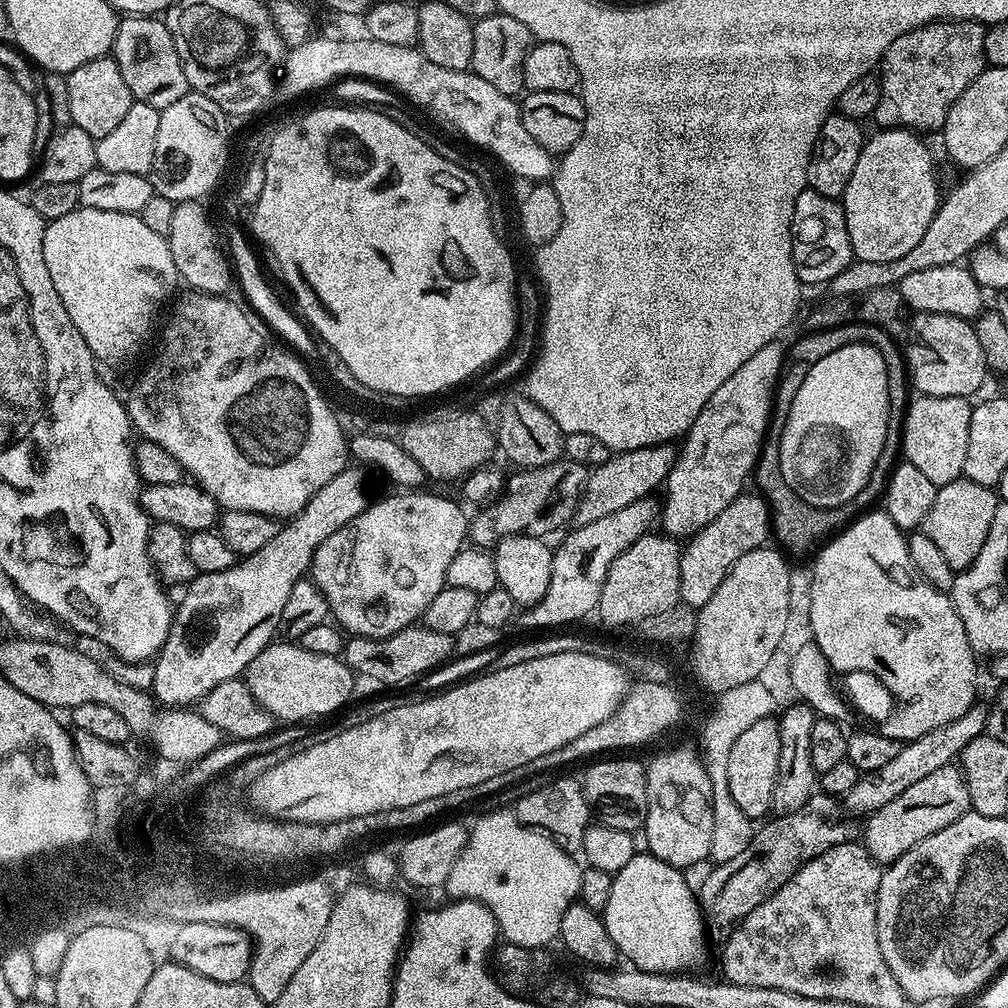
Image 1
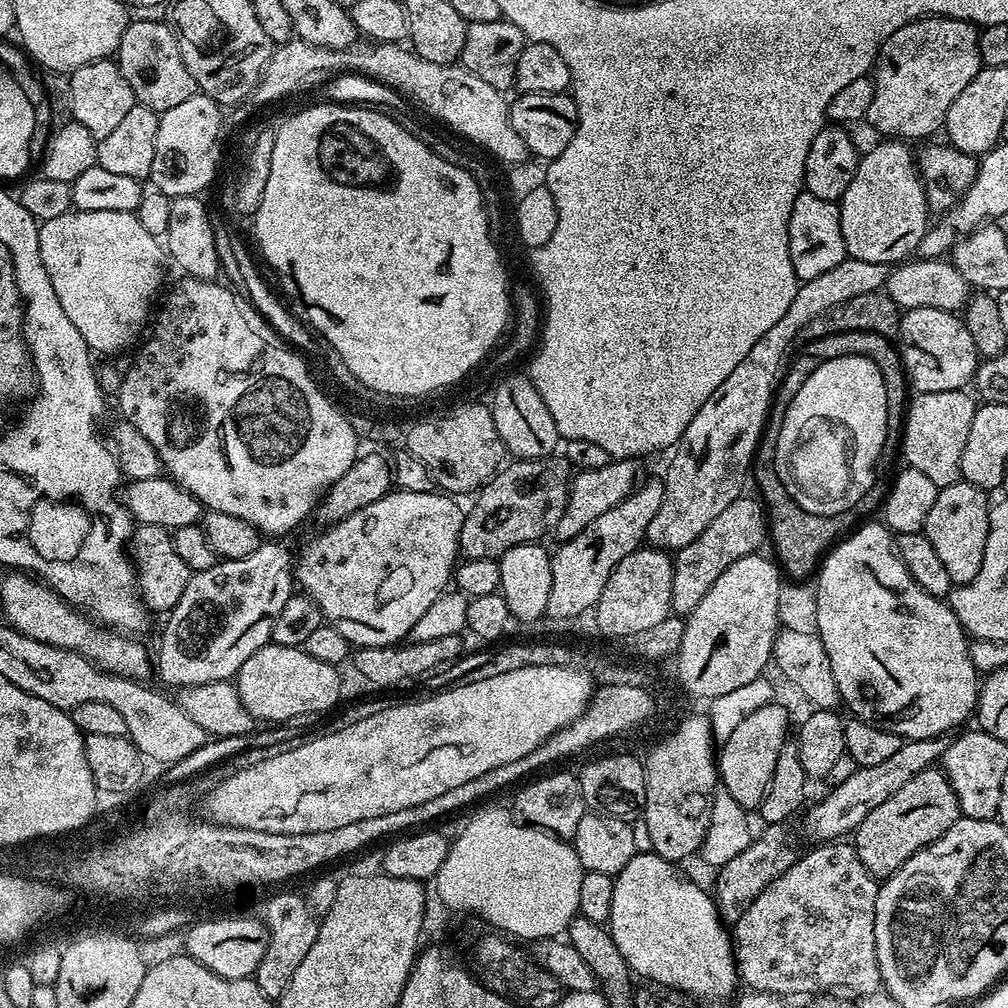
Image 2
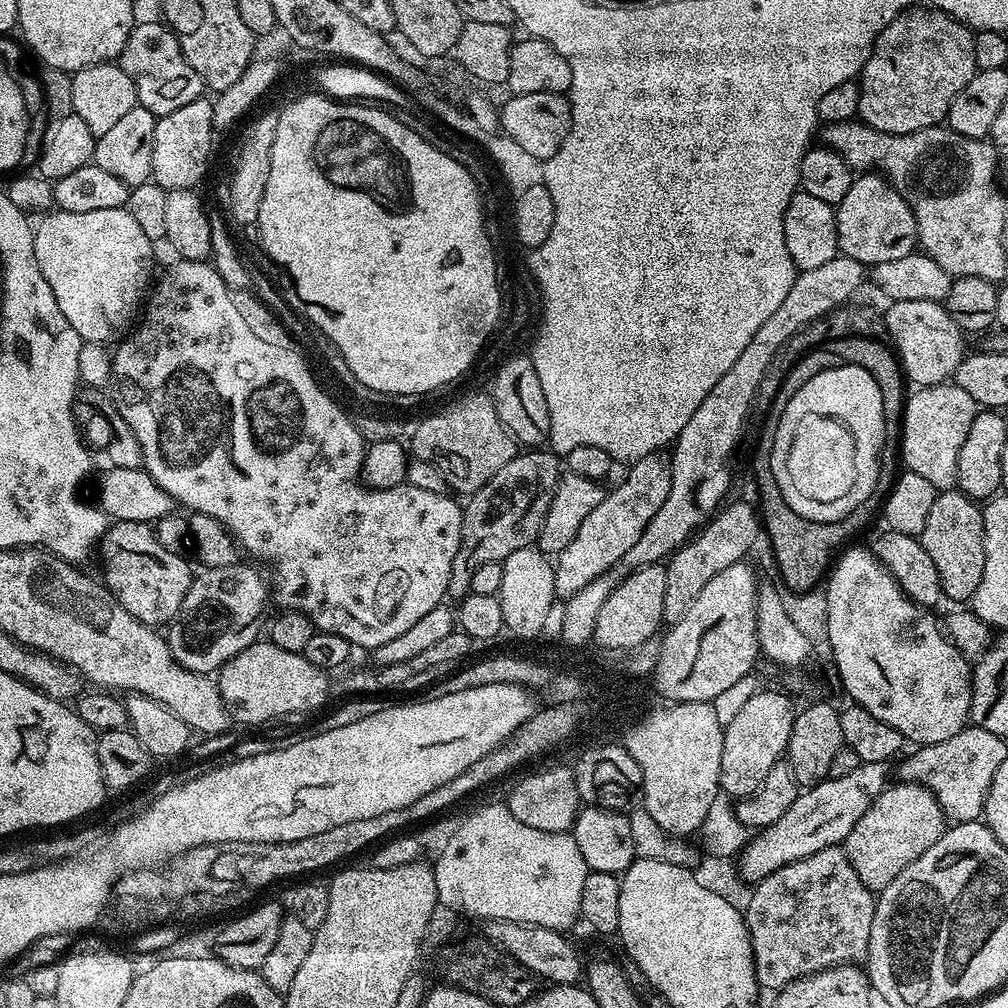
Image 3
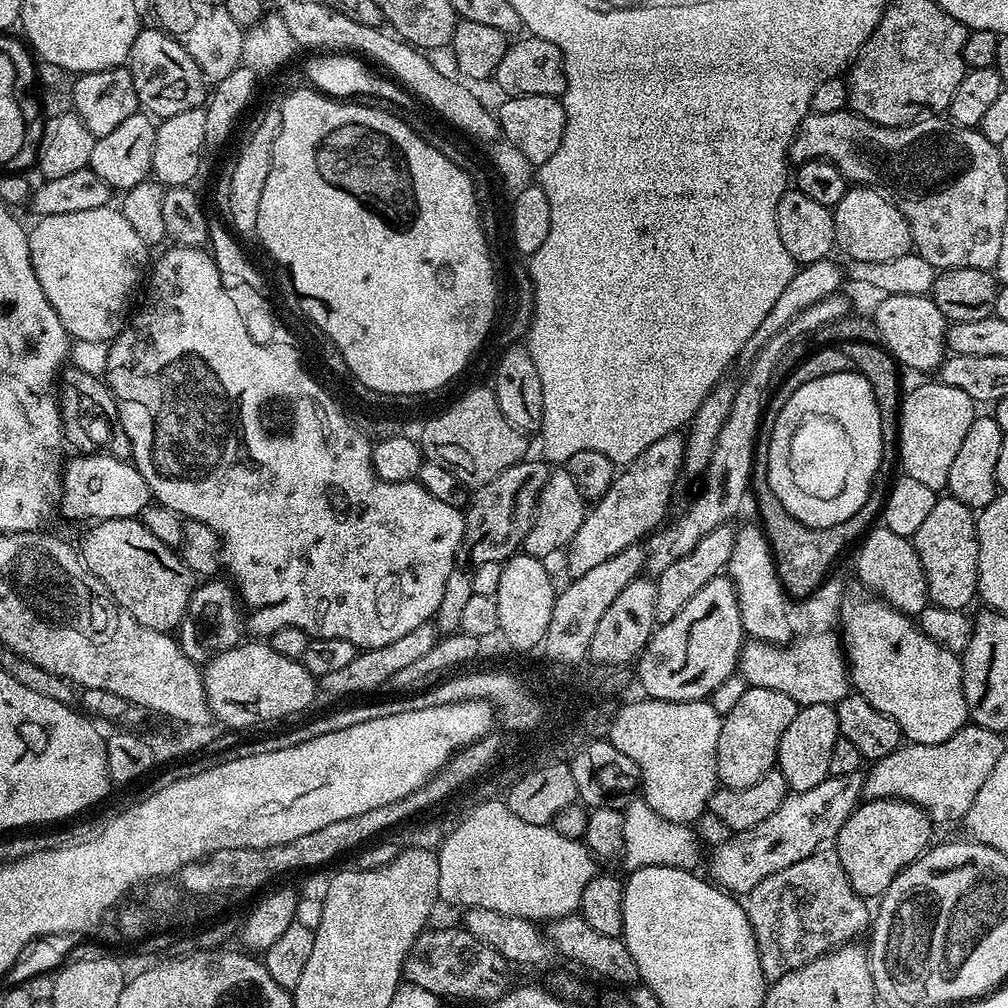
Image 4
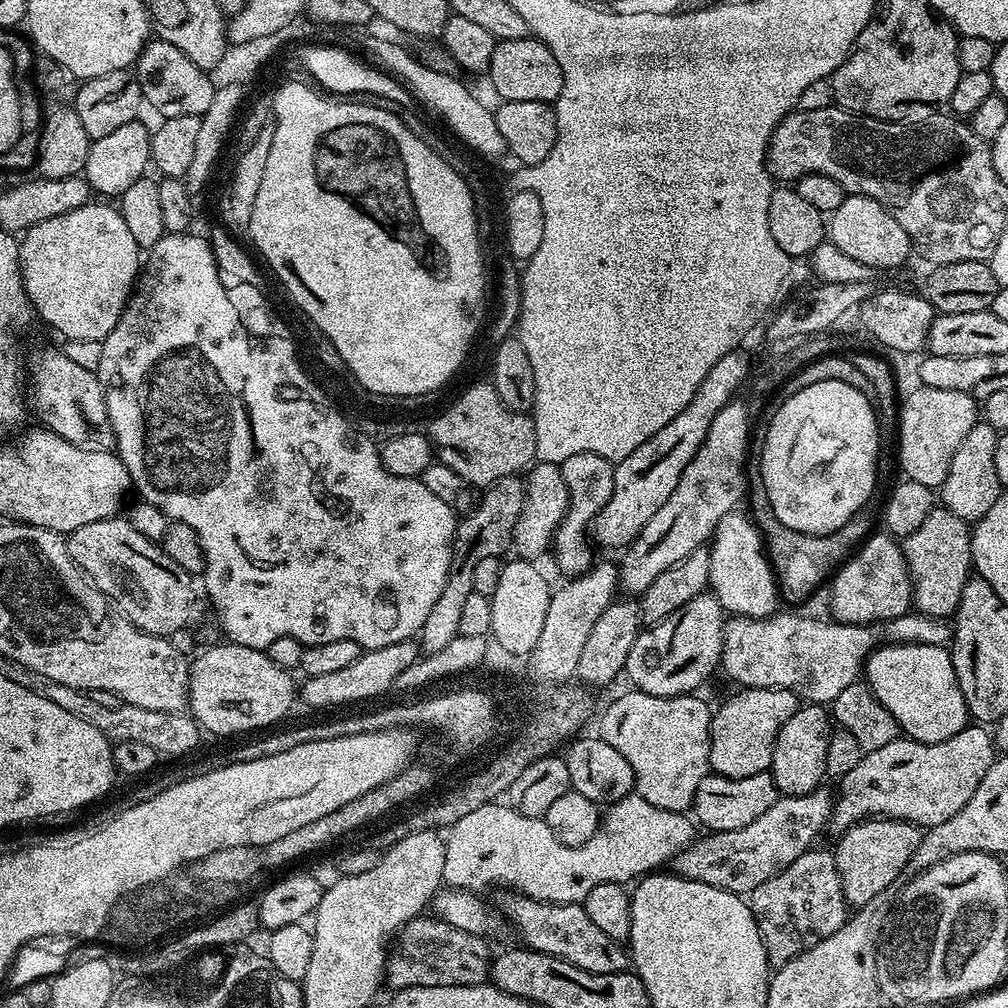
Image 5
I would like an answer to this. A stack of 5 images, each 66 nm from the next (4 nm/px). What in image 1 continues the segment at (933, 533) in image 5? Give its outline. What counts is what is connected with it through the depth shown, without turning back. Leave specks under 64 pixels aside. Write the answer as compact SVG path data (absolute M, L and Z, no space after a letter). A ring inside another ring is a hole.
M961 478L941 484L936 489L934 506L930 506L930 514L926 514L922 530L926 538L931 538L938 550L942 550L953 570L963 570L972 565L974 558L978 558L978 550L982 550L986 542L997 507L997 493L978 482Z

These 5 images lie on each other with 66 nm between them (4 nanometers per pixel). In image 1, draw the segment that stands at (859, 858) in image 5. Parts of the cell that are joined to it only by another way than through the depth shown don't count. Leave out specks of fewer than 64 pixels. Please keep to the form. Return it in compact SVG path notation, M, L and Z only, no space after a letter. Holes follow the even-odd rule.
M955 763L934 770L929 777L914 782L903 794L871 813L862 828L862 843L872 859L882 866L896 861L918 842L958 822L972 807L964 774Z

